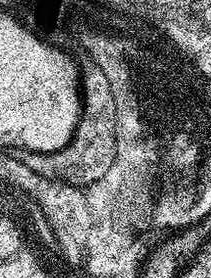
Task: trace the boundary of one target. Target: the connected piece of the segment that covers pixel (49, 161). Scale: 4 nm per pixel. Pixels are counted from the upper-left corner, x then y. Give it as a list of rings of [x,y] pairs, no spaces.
[[[89,80],[89,88],[81,98],[81,117],[77,123],[75,134],[67,146],[54,152],[38,151],[25,157],[24,167],[33,176],[43,175],[49,180],[70,181],[77,184],[94,182],[101,172],[107,168],[107,152],[109,152],[109,116],[105,112],[105,84],[101,80]]]

